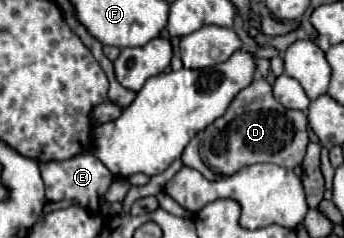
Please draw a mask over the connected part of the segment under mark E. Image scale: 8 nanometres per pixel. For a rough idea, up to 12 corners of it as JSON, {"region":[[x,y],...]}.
{"region":[[91,153],[41,161],[47,201],[97,209],[115,179]]}

